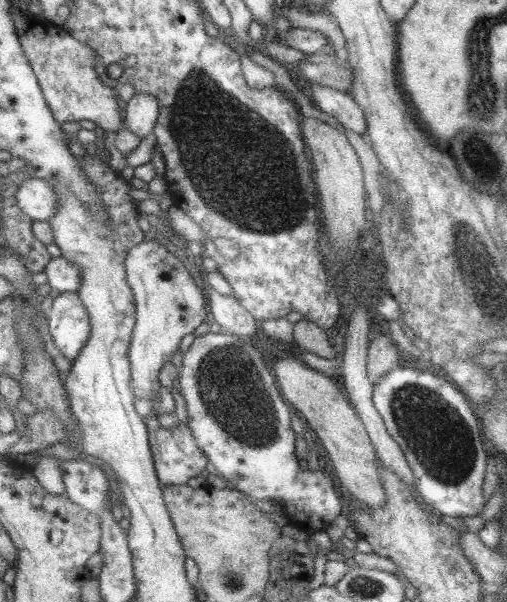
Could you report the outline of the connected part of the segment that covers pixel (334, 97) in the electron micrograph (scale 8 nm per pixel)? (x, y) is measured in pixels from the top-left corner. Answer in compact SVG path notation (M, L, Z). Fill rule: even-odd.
M313 82L310 88L313 103L317 104L317 108L337 118L345 129L349 128L361 136L366 135L365 113L351 94Z

